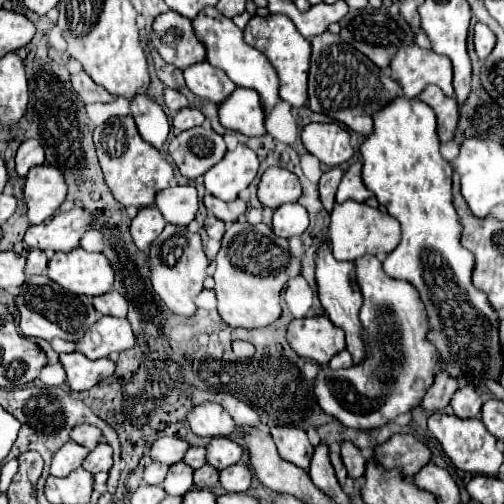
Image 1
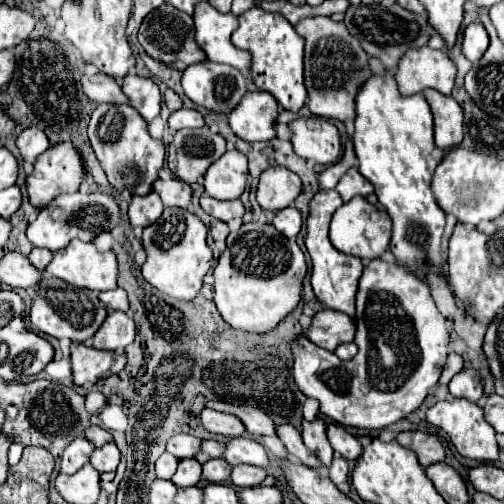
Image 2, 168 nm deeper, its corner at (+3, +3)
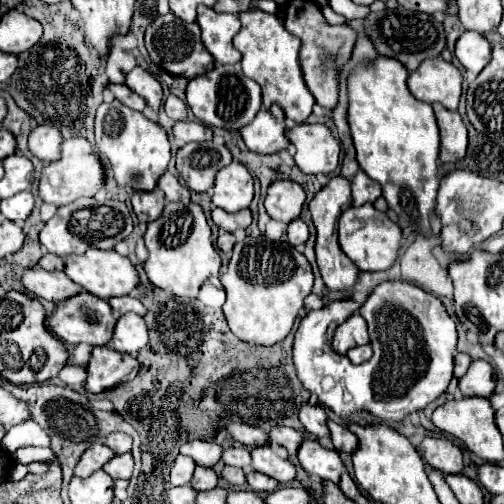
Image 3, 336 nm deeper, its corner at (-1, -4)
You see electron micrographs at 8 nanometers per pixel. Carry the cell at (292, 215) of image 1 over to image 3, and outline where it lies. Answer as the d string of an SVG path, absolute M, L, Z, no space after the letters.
M296 218L296 220L292 220L288 224L288 232L286 234L288 234L288 240L290 240L292 246L304 244L308 240L308 226L300 218Z

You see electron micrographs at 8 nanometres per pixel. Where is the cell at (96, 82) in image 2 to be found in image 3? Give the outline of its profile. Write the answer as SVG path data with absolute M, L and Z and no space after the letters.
M108 84L106 88L108 88L108 90L114 94L114 98L120 100L124 106L128 106L128 108L132 108L132 110L140 110L140 112L146 108L144 98L136 96L126 84Z

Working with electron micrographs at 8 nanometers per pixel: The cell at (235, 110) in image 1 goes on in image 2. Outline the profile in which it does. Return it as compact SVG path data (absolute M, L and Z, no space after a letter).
M266 91L246 93L240 105L228 117L232 131L244 141L270 141L272 137L276 137L276 129L274 129L276 119L278 119L278 101Z

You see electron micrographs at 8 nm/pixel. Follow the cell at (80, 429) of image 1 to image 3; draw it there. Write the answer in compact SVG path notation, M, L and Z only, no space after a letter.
M112 432L106 436L104 444L114 452L114 454L124 454L124 452L130 452L132 448L132 438L128 434L122 434L122 432Z

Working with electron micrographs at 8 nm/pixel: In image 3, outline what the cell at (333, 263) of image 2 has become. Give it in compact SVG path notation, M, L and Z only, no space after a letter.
M334 176L328 186L324 186L310 202L310 212L312 212L312 222L316 226L316 262L322 274L322 280L326 284L328 290L332 292L344 292L348 294L356 282L358 282L358 266L342 252L342 248L338 246L338 216L352 206L352 198L350 198L350 182L344 180L342 176Z

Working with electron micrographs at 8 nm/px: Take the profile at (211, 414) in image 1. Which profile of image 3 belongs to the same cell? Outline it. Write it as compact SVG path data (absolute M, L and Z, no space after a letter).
M228 422L226 424L228 434L232 436L234 442L242 444L242 446L264 446L268 442L268 434L256 426L248 426L248 424L238 424L238 422Z

